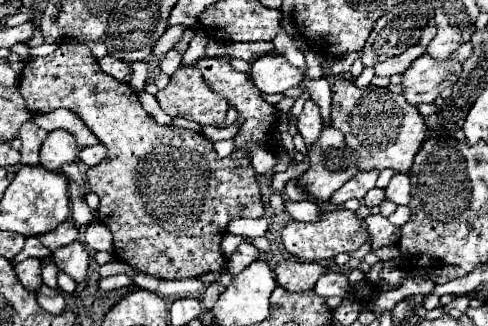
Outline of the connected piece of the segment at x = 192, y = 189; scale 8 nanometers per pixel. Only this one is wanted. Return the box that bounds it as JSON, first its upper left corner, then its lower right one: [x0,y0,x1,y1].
[18,43,264,279]

